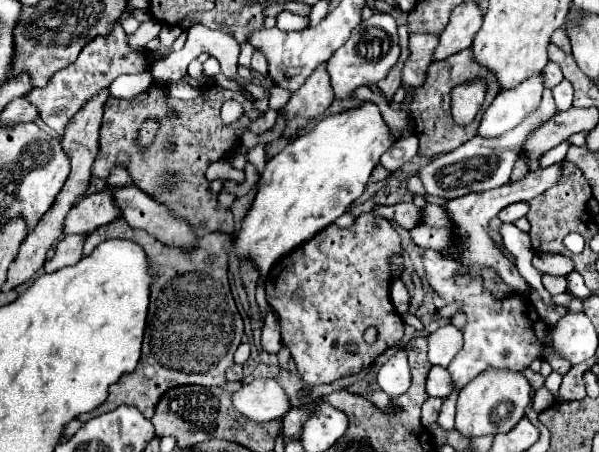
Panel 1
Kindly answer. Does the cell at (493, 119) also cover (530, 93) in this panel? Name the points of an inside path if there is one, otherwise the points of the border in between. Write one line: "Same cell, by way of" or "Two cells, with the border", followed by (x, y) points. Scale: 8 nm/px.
Same cell, by way of (511, 105)

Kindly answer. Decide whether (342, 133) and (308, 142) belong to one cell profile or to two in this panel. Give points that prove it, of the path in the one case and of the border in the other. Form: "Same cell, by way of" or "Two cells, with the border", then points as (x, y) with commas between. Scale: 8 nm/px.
Same cell, by way of (325, 140)

